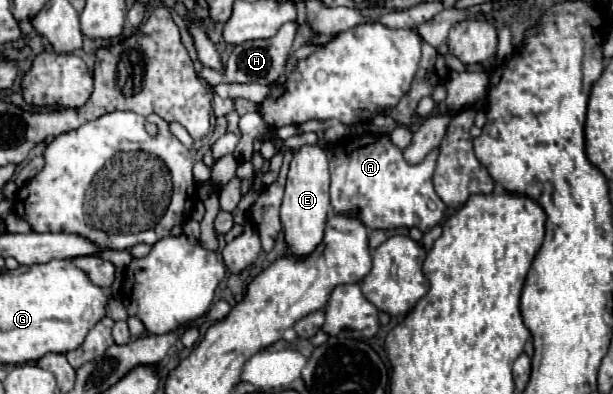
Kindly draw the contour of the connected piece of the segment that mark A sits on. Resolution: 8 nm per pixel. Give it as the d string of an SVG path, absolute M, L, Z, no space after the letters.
M350 135L344 141L326 145L332 193L330 205L336 215L348 215L362 221L368 229L396 229L396 227L418 227L430 231L444 217L444 201L432 187L432 171L436 167L438 149L430 151L424 161L410 165L404 159L390 135Z

